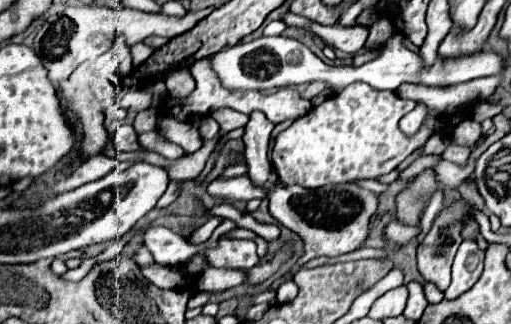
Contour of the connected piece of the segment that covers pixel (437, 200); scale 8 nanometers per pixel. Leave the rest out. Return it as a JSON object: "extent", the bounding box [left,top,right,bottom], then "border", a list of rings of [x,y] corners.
{"extent":[416,191,445,244],"border":[[[437,191],[430,199],[430,202],[427,208],[424,210],[423,215],[421,217],[420,224],[419,224],[421,232],[416,237],[418,238],[419,244],[422,242],[423,238],[428,233],[434,219],[437,217],[437,215],[441,211],[443,202],[444,202],[444,197],[445,196],[443,191]]]}

